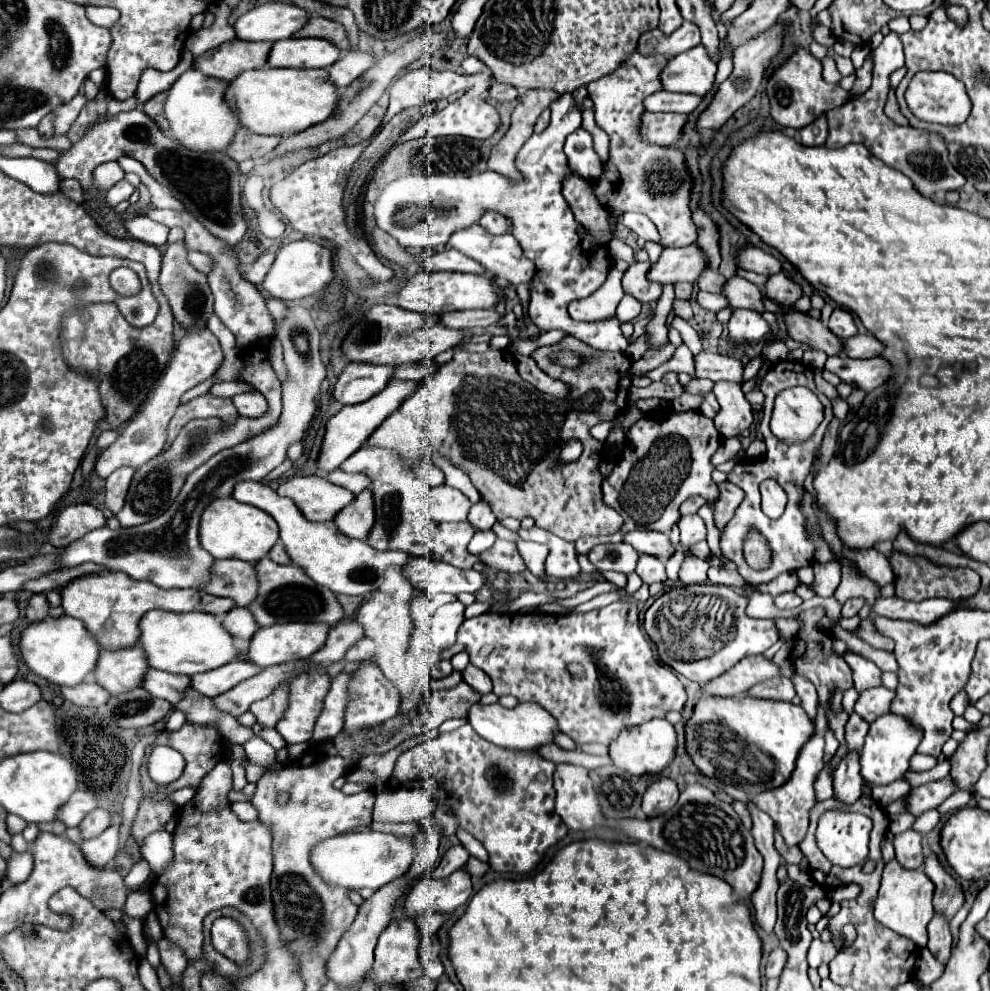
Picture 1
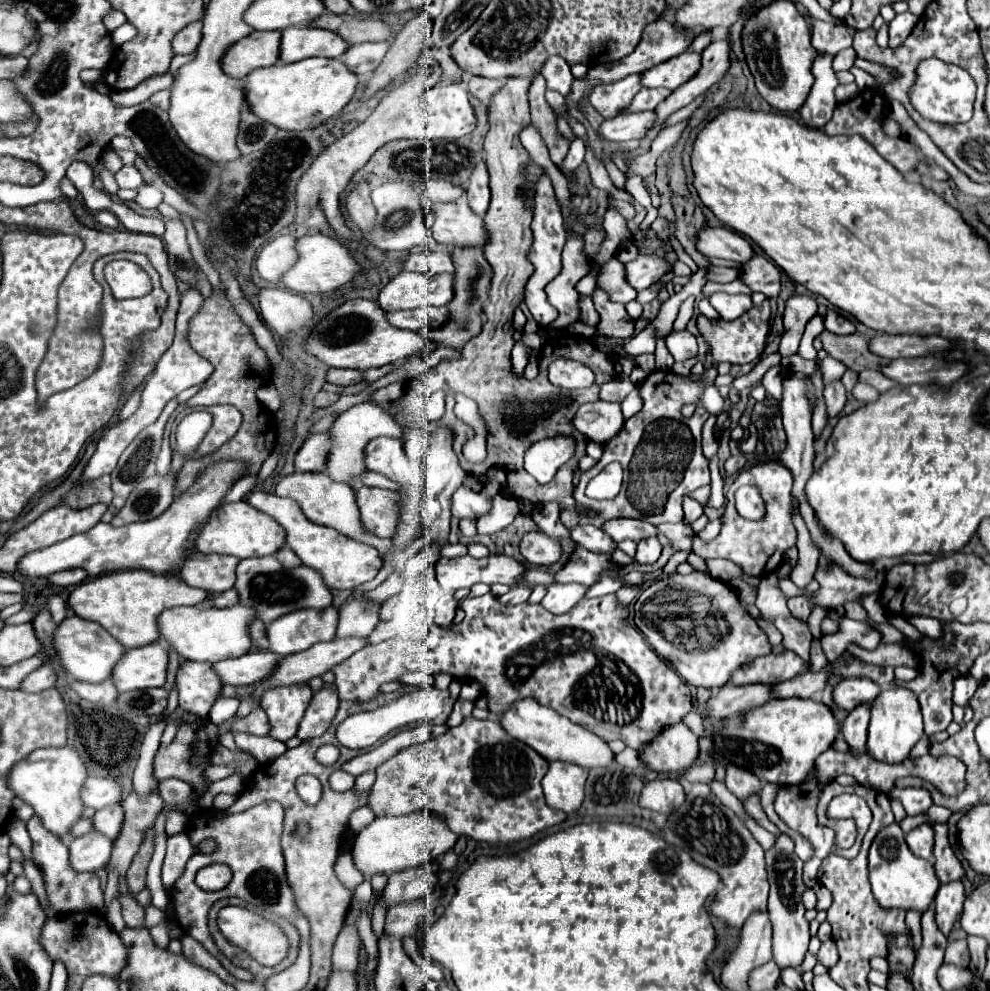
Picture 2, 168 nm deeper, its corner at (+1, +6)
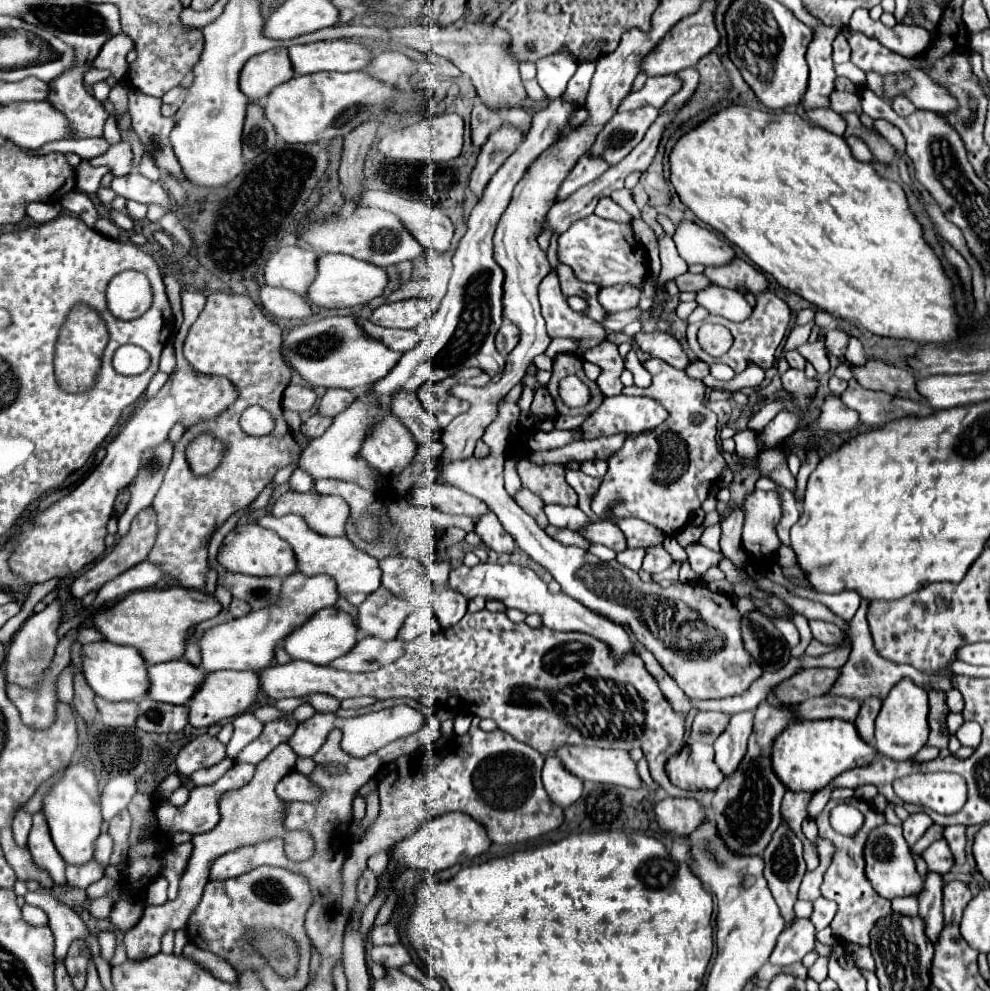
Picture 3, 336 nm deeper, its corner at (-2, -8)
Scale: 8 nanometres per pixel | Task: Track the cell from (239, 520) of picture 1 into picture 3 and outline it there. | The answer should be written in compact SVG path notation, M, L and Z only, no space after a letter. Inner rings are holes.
M240 523L234 531L230 531L222 541L222 553L218 551L218 563L234 573L248 573L248 575L278 575L286 577L288 573L296 571L296 559L292 547L284 539L280 539L274 531L262 529L256 523Z

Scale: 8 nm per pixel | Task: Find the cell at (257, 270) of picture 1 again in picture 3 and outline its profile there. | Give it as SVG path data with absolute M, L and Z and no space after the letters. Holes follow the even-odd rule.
M280 247L266 263L266 285L304 295L316 277L316 253L304 247Z

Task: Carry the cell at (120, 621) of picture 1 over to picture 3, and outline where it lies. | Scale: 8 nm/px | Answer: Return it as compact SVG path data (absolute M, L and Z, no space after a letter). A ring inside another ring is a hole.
M170 587L170 589L142 589L132 591L114 605L94 613L90 617L96 631L104 635L106 641L116 645L132 645L140 651L148 665L162 661L180 659L184 655L184 637L188 627L198 625L204 619L216 617L220 613L220 603L202 591Z

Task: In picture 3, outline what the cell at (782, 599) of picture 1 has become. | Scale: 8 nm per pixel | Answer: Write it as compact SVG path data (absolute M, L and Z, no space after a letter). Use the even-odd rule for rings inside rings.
M808 621L808 623L810 623L814 639L818 639L820 643L838 645L842 641L842 631L836 625L826 623L826 621Z

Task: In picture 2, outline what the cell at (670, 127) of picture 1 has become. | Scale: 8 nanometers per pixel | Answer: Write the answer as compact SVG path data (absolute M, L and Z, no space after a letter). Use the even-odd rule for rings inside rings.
M653 111L637 113L637 115L617 115L613 119L605 119L597 131L601 141L619 143L629 139L641 139L645 137L649 125L653 125Z

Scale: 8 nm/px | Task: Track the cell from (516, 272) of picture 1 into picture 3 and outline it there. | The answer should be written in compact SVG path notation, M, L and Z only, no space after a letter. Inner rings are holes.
M364 191L358 199L358 205L360 207L380 207L380 209L396 213L400 217L400 221L404 223L404 227L430 251L444 253L450 247L450 241L454 235L454 223L450 221L450 217L444 211L426 205L424 201L410 201L410 199L404 199L394 193L386 193L386 191Z

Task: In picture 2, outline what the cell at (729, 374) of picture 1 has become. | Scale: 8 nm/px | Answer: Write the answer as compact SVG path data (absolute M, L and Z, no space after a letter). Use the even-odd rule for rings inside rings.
M683 329L683 331L671 331L669 335L665 335L665 341L667 341L667 349L675 357L675 361L697 357L695 335L689 333L687 329Z

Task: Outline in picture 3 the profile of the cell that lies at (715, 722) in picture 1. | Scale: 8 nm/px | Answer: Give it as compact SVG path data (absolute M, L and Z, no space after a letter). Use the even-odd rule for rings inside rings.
M800 719L790 723L772 743L772 769L788 791L816 793L826 787L836 775L870 765L876 759L872 745L864 743L854 723L844 719Z

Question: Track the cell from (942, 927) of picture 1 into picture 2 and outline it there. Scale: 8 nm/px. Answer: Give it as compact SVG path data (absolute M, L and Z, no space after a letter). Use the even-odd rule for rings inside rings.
M951 881L951 883L943 883L935 895L935 917L937 917L937 925L939 929L949 935L949 931L953 929L953 923L957 919L957 915L961 913L961 905L965 901L965 891L963 891L963 883L961 881Z

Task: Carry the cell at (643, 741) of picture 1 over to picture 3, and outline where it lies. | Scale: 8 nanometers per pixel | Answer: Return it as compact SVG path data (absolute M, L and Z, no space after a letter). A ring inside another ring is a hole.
M686 743L680 753L672 755L672 759L668 759L666 775L680 789L702 789L702 787L716 789L724 781L722 771L714 763L714 749L712 749L712 745L706 745L706 743Z

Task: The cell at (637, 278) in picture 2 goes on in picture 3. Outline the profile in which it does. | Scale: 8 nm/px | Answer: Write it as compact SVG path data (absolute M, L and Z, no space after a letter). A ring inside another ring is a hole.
M604 287L598 293L598 301L608 313L638 307L642 291L638 287Z

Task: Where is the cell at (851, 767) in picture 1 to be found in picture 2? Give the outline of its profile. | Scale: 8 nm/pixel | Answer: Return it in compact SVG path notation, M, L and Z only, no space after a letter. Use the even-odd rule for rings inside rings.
M865 701L857 705L851 713L847 713L843 721L843 737L851 745L855 755L865 753L865 741L867 741L867 727L869 727L869 709L871 705Z

